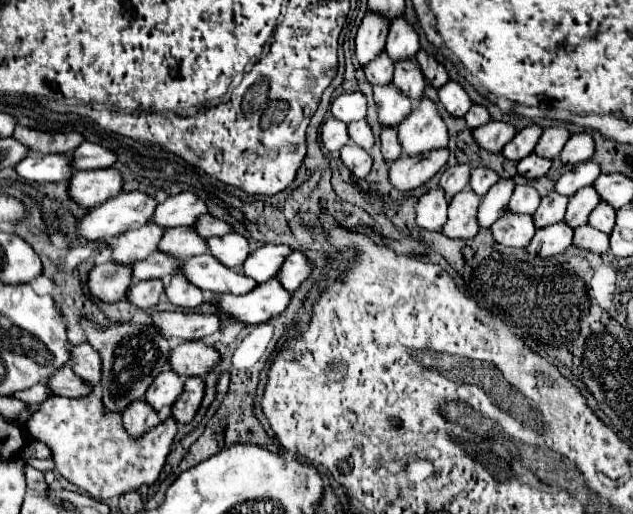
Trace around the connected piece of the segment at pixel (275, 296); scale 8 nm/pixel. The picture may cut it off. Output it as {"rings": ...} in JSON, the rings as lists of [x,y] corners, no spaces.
{"rings":[[[271,279],[257,285],[247,295],[215,295],[211,303],[221,313],[227,313],[231,319],[243,325],[259,325],[269,321],[273,315],[283,313],[289,299],[291,293],[287,293],[279,281]]]}

